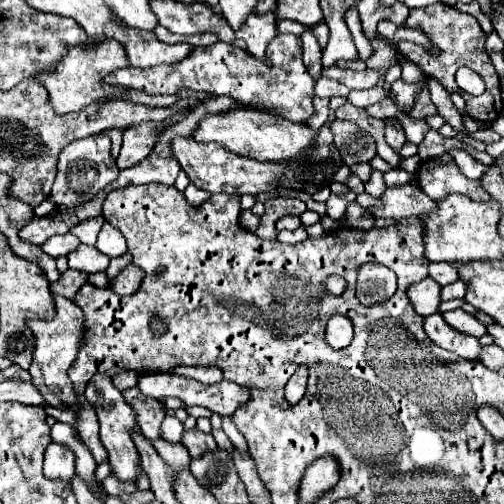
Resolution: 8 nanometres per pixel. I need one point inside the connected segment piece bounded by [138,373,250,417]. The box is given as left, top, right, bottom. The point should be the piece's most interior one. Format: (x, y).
(224, 398)

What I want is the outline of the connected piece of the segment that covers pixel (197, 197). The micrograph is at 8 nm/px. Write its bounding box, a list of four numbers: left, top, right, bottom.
[184,183,210,207]

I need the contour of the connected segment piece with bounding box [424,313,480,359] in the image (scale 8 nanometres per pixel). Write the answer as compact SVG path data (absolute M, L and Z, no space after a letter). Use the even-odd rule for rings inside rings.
M432 313L432 315L424 317L424 331L442 349L448 349L448 351L452 351L452 353L456 353L460 357L466 357L466 359L478 357L478 351L480 351L478 339L452 329L442 319L440 313Z

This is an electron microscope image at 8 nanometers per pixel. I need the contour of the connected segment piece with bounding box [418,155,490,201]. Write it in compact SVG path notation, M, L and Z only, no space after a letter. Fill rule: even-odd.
M450 155L428 159L418 167L420 189L434 201L444 199L450 193L462 193L472 201L488 201L490 195L484 191L480 181L464 177Z

